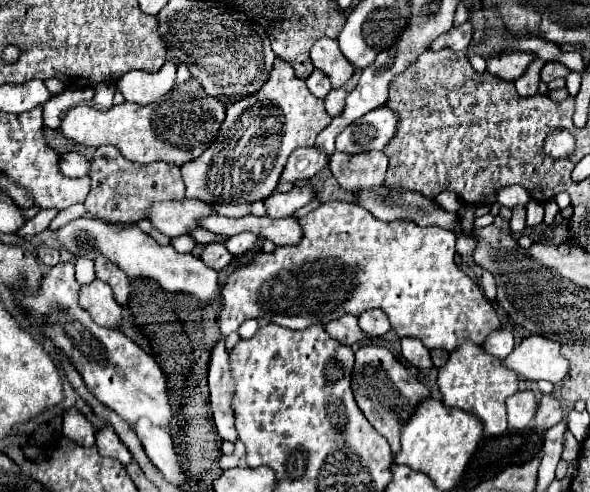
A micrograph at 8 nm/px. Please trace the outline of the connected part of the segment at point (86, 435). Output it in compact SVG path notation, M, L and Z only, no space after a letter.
M76 408L64 412L64 436L80 446L94 446L94 428Z

